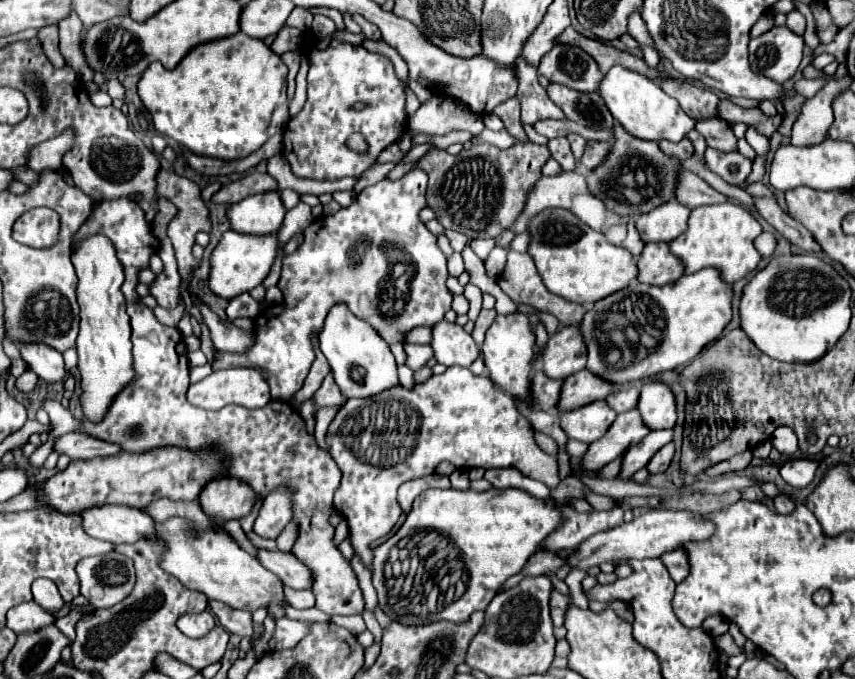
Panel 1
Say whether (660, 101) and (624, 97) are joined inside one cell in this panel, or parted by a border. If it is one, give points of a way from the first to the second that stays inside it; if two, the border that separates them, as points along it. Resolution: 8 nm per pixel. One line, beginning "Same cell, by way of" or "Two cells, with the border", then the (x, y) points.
Same cell, by way of (642, 96)

